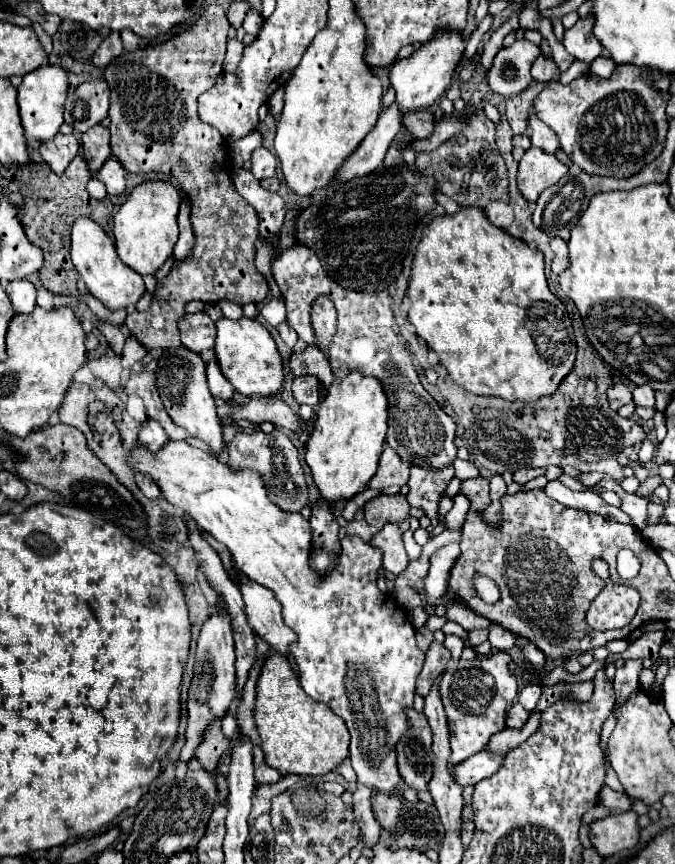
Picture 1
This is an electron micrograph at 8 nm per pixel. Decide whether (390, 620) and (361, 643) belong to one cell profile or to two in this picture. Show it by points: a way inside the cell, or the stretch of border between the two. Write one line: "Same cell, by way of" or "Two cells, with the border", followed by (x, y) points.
Same cell, by way of (374, 634)

